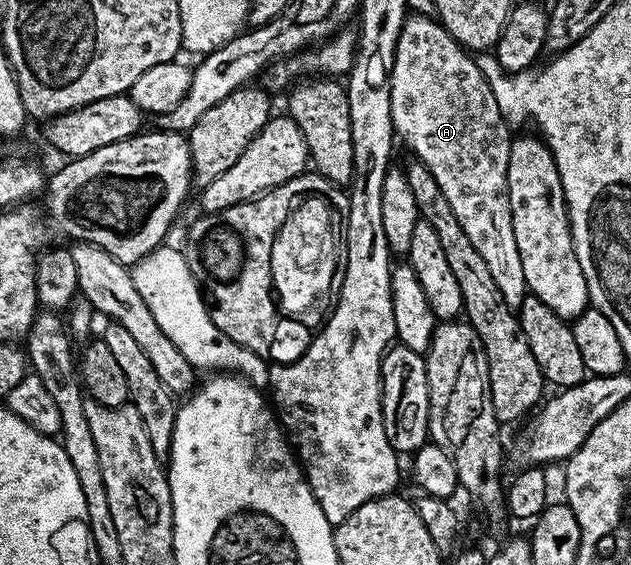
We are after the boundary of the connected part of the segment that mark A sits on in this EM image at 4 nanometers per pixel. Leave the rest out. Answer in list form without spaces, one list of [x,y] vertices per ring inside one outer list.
[[[408,16],[401,28],[392,69],[392,128],[399,141],[401,138],[416,153],[413,155],[427,168],[430,176],[438,180],[442,196],[446,196],[454,216],[458,216],[462,232],[470,236],[470,244],[474,244],[474,248],[478,248],[482,255],[482,260],[486,260],[486,268],[490,268],[490,276],[494,276],[494,284],[498,284],[498,292],[502,292],[506,304],[519,308],[529,293],[529,288],[522,272],[522,256],[518,256],[518,244],[514,240],[508,195],[508,165],[514,134],[513,131],[508,131],[508,126],[504,123],[506,114],[498,108],[493,83],[488,83],[487,76],[472,58],[475,57],[463,46],[459,46],[439,21],[432,19],[431,22],[428,18]]]

